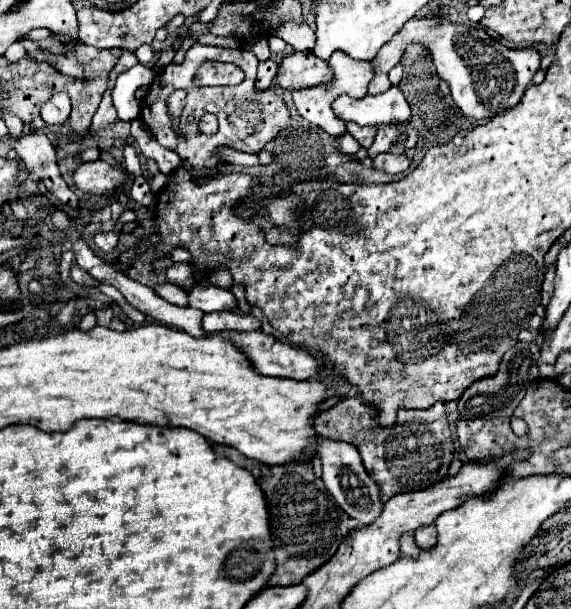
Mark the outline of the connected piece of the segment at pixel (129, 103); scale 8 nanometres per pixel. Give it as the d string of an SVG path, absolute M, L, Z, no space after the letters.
M135 66L123 74L119 74L115 88L113 88L113 106L119 114L119 120L133 122L139 118L141 104L135 98L135 92L139 88L145 88L153 82L155 72L149 66Z

